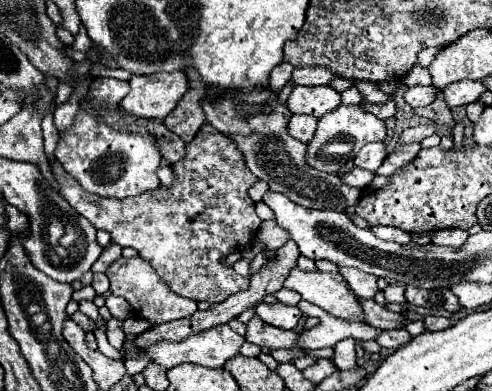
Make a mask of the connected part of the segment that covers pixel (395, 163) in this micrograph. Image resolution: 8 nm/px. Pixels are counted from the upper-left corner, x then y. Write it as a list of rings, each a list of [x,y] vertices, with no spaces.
[[[406,144],[406,146],[402,146],[398,152],[392,152],[386,158],[386,162],[376,170],[376,174],[378,176],[380,174],[394,174],[396,170],[400,170],[400,168],[408,166],[410,162],[414,162],[418,152],[420,152],[420,144]]]

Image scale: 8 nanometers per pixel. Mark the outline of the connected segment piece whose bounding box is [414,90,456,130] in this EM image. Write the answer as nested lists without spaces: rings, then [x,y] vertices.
[[[438,90],[438,100],[436,100],[436,102],[432,102],[432,104],[426,106],[426,108],[416,108],[414,112],[416,112],[418,116],[424,116],[424,118],[434,118],[436,124],[446,126],[448,130],[452,130],[452,128],[456,126],[456,122],[452,120],[450,108],[444,104],[444,100],[442,100],[442,96],[440,96],[440,90]]]

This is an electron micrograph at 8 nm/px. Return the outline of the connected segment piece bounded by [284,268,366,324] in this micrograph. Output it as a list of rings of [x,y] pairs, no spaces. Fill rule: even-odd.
[[[292,268],[284,286],[296,290],[304,300],[320,306],[334,318],[366,324],[360,300],[348,288],[348,282],[340,274],[302,272],[298,268]]]

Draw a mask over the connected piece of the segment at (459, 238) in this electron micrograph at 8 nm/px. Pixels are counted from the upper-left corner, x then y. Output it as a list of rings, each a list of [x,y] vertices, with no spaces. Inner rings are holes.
[[[446,228],[446,230],[436,230],[432,236],[432,244],[442,244],[442,246],[460,246],[468,238],[468,232],[462,228]]]

